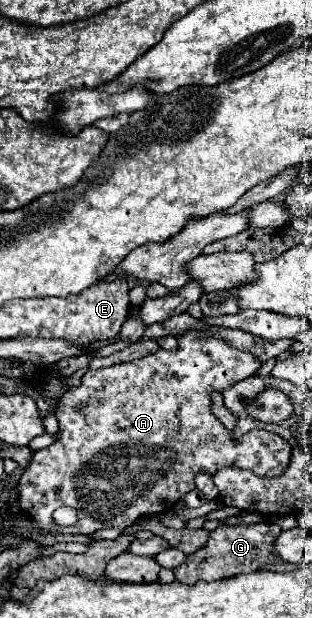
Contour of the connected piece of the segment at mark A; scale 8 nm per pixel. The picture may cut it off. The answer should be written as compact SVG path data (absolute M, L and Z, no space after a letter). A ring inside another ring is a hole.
M186 332L178 342L180 348L176 352L158 350L140 360L88 370L82 376L82 384L62 396L56 412L60 430L54 444L34 452L16 484L18 508L36 522L42 534L92 534L104 528L132 526L142 516L164 514L196 488L194 478L198 472L214 476L226 466L236 466L262 478L284 474L282 470L288 468L290 458L230 458L230 430L210 412L212 390L230 388L238 380L256 374L262 364L248 352L236 350L222 340L200 338L194 332ZM78 402L86 402L86 410L74 412L72 408L78 408ZM60 506L78 510L78 522L74 526L62 528L52 522L52 514Z

